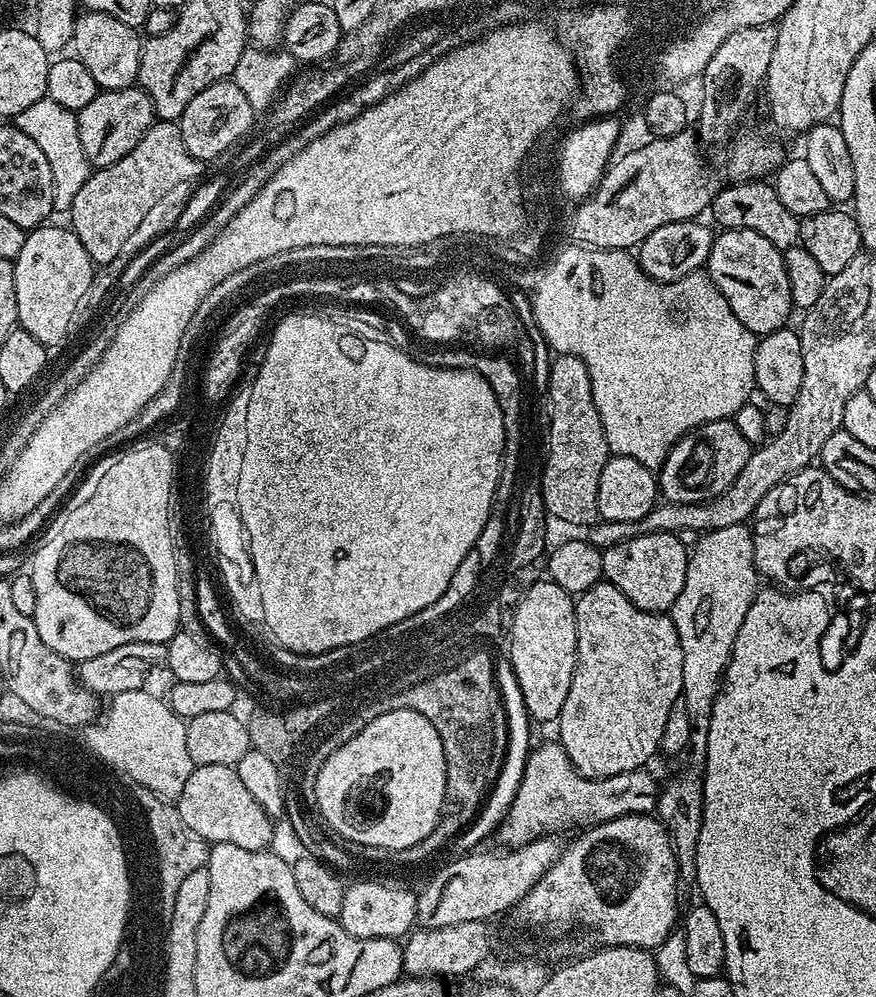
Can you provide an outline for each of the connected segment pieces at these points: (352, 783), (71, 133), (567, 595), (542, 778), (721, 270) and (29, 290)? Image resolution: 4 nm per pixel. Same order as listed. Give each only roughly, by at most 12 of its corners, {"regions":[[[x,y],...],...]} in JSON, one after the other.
{"regions":[[[418,710],[326,758],[319,819],[391,854],[444,811],[446,754]],[[51,98],[14,118],[46,154],[53,209],[67,213],[90,165],[76,113]],[[538,579],[516,616],[531,719],[559,721],[576,669],[576,602]],[[537,743],[499,826],[520,848],[656,811],[648,770],[588,780]],[[721,231],[706,271],[757,337],[794,312],[784,254]],[[71,227],[27,233],[16,319],[45,346],[69,335],[94,265]]]}

